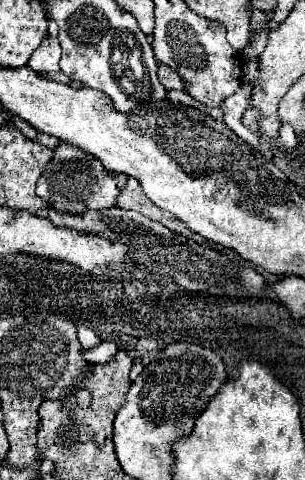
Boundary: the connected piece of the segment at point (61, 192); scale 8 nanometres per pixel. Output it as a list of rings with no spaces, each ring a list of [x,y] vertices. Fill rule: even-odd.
[[[62,141],[54,149],[54,157],[46,165],[46,169],[36,185],[36,195],[40,199],[48,201],[58,211],[82,215],[84,211],[90,211],[90,209],[100,211],[100,209],[112,207],[116,203],[116,197],[122,191],[126,179],[128,177],[124,173],[110,173],[108,169],[104,169],[104,165],[96,157]]]

